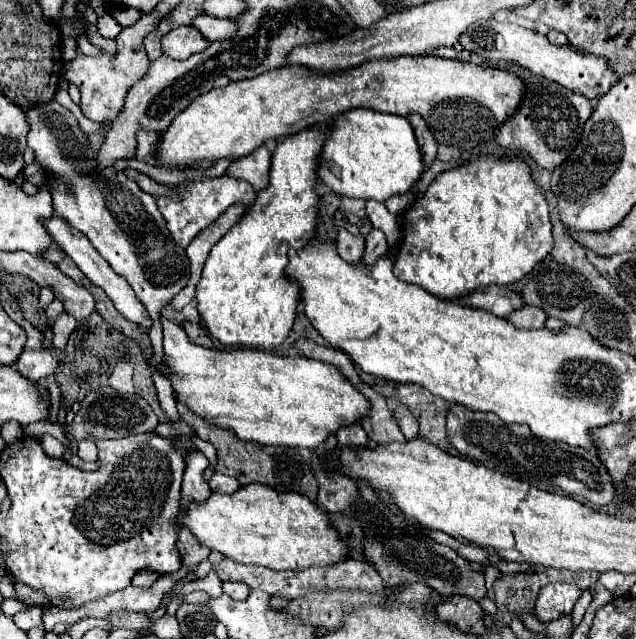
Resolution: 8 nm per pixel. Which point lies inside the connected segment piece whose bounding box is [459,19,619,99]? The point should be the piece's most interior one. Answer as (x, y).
(581, 72)

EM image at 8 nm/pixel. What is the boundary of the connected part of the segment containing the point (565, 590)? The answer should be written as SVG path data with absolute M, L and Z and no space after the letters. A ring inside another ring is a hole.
M549 583L539 591L535 605L535 617L541 623L551 623L557 617L571 615L575 603L581 597L581 589L571 583Z

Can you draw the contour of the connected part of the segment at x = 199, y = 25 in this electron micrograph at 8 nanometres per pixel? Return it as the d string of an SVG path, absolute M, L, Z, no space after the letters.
M209 15L195 17L195 29L203 33L209 41L225 41L237 33L237 19L219 19Z

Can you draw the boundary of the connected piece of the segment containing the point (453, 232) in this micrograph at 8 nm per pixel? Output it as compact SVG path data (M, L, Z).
M481 157L477 161L469 161L457 169L445 171L433 179L433 183L427 187L427 191L413 203L413 207L403 215L403 243L395 261L395 277L399 281L415 283L433 293L435 297L441 299L461 299L467 293L485 287L485 285L511 285L519 279L523 279L527 273L533 271L537 263L541 263L553 249L553 237L551 237L551 219L549 219L549 207L543 195L543 189L535 185L531 177L531 169L521 161L521 159L497 159L497 157Z

